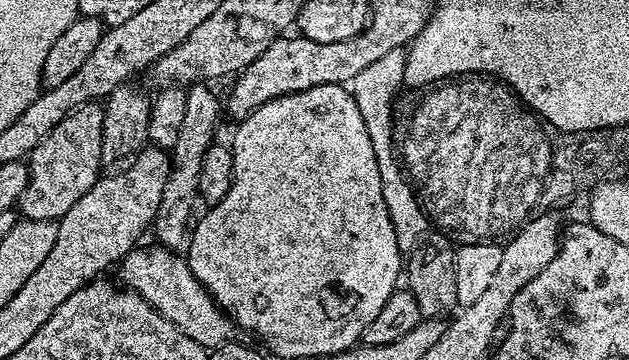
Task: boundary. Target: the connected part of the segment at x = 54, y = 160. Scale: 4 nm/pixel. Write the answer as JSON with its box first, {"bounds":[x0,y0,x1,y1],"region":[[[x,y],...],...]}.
{"bounds":[18,103,104,220],"region":[[[99,103],[83,104],[62,118],[27,157],[28,185],[22,190],[18,212],[26,220],[55,220],[86,194],[102,175],[102,122],[104,109]]]}

